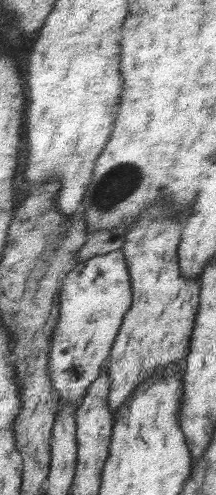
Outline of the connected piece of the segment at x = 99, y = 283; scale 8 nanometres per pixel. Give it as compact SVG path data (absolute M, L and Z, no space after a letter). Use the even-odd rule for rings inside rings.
M121 249L81 261L71 271L71 276L67 276L67 284L62 285L63 316L59 316L59 321L57 321L52 334L48 362L49 376L53 388L59 395L59 409L67 403L80 404L81 400L85 398L90 384L99 375L104 374L114 343L117 342L122 321L126 317L126 312L133 306L133 285L130 281L130 269L126 263L125 253Z

